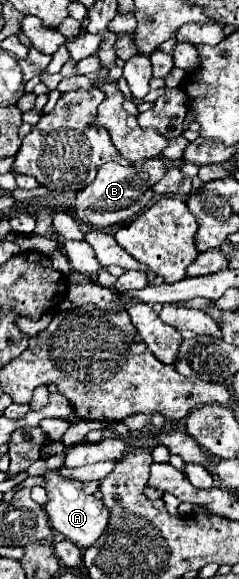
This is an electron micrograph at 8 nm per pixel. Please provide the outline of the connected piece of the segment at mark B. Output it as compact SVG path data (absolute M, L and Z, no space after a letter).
M146 159L132 167L124 167L120 163L102 165L98 169L96 179L76 195L76 205L74 205L76 219L98 229L108 229L116 223L132 221L138 213L142 213L142 209L150 205L154 197L152 187L156 181L160 181L164 171L166 171L164 159Z

